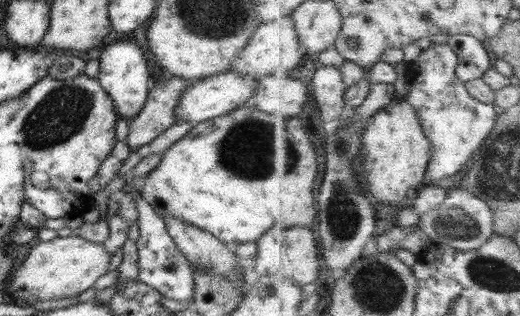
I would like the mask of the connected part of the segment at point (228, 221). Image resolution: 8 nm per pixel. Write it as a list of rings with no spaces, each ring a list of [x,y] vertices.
[[[248,104],[201,124],[193,124],[141,181],[139,195],[161,218],[165,215],[177,217],[227,246],[250,249],[270,229],[311,226],[315,222],[318,214],[313,190],[317,174],[317,152],[303,130],[301,117],[269,116]]]

